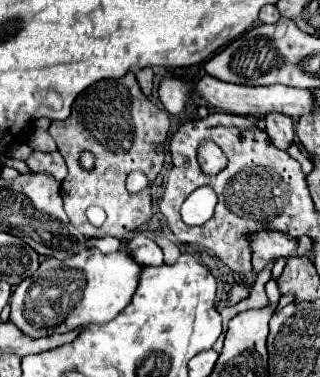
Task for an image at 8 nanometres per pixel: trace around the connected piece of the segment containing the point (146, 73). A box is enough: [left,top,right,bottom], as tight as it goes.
[135,68,153,96]

